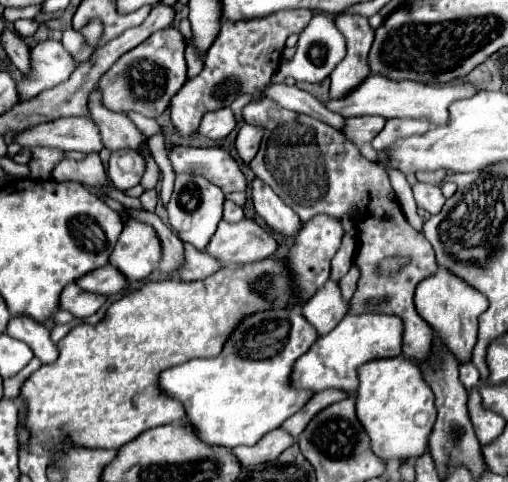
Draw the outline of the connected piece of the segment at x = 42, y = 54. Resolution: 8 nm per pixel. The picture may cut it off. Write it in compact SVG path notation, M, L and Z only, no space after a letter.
M58 40L40 42L30 50L30 56L32 56L30 76L22 76L18 84L22 100L30 100L42 90L54 88L56 84L68 80L68 76L76 68L74 58Z

